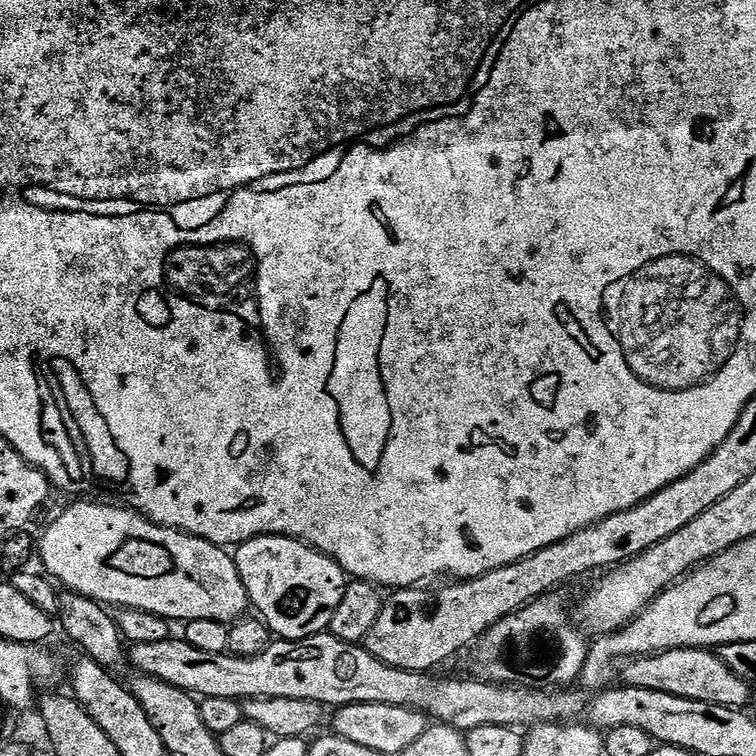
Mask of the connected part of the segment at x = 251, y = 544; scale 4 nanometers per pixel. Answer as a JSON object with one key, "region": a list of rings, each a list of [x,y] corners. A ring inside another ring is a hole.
{"region":[[[256,536],[252,540],[245,540],[235,549],[234,559],[238,574],[248,591],[251,607],[261,612],[257,613],[272,631],[273,637],[281,640],[305,640],[331,629],[332,619],[342,605],[342,598],[350,580],[342,566],[336,564],[325,552],[320,552],[293,536]]]}

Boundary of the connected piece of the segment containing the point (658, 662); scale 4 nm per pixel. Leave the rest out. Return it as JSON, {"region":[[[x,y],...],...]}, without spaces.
{"region":[[[671,648],[669,652],[657,652],[654,656],[642,656],[627,661],[624,668],[623,683],[629,688],[645,688],[646,690],[662,690],[662,694],[674,694],[678,698],[690,698],[694,702],[710,702],[727,708],[745,707],[744,703],[751,698],[753,689],[726,662],[720,660],[715,651],[706,648]]]}

